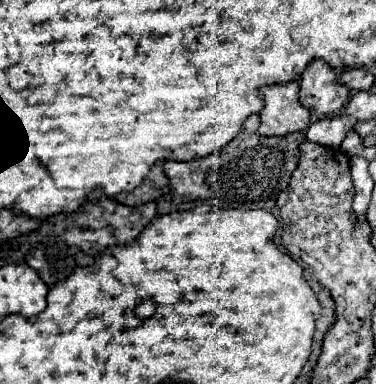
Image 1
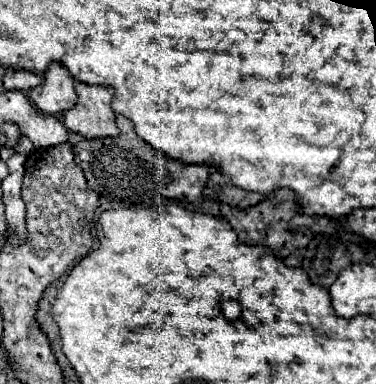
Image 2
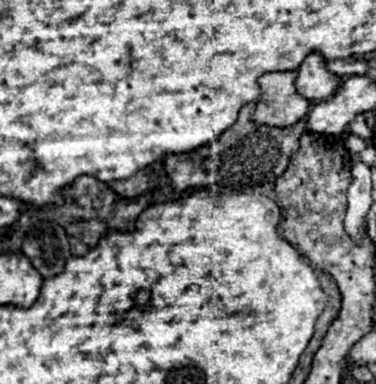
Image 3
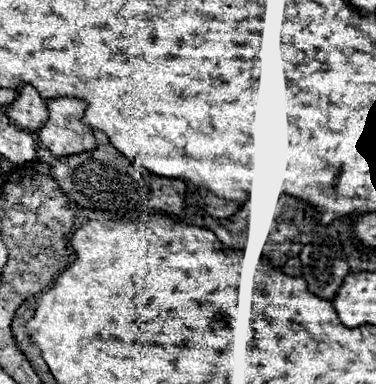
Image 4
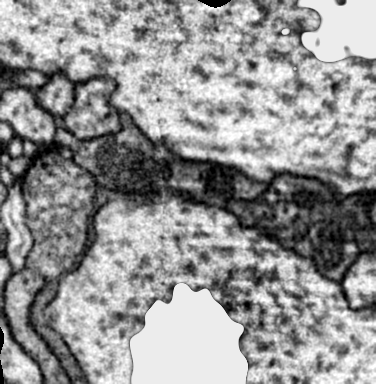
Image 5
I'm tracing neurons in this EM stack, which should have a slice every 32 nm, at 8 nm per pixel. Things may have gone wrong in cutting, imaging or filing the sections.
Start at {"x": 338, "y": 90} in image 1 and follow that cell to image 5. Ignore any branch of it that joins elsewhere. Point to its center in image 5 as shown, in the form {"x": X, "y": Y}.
{"x": 57, "y": 97}

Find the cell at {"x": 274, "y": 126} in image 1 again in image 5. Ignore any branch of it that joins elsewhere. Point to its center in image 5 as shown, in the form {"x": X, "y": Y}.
{"x": 85, "y": 121}

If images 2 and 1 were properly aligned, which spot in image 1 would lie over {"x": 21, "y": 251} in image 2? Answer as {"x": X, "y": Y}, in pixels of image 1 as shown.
{"x": 354, "y": 251}

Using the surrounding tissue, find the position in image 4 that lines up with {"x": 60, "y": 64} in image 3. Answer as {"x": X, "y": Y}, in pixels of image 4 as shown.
{"x": 305, "y": 84}

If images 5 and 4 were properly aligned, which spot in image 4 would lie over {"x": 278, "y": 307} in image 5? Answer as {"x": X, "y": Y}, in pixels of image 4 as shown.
{"x": 269, "y": 327}

